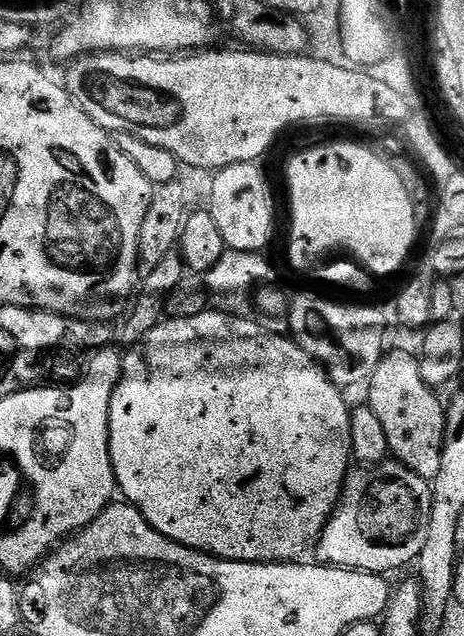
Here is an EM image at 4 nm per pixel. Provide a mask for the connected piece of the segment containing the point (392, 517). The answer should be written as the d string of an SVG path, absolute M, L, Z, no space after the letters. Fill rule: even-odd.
M395 459L380 462L375 467L356 467L349 472L348 477L344 481L344 489L340 492L340 504L336 507L336 512L332 514L332 518L326 523L326 527L320 532L319 541L315 542L316 549L315 560L322 565L334 565L338 569L358 569L362 573L379 573L388 575L391 569L400 569L403 565L411 566L419 557L422 547L426 543L426 534L430 531L430 507L432 506L432 487L429 481L422 479L418 475L414 475L414 471L410 471L405 465L401 465Z

